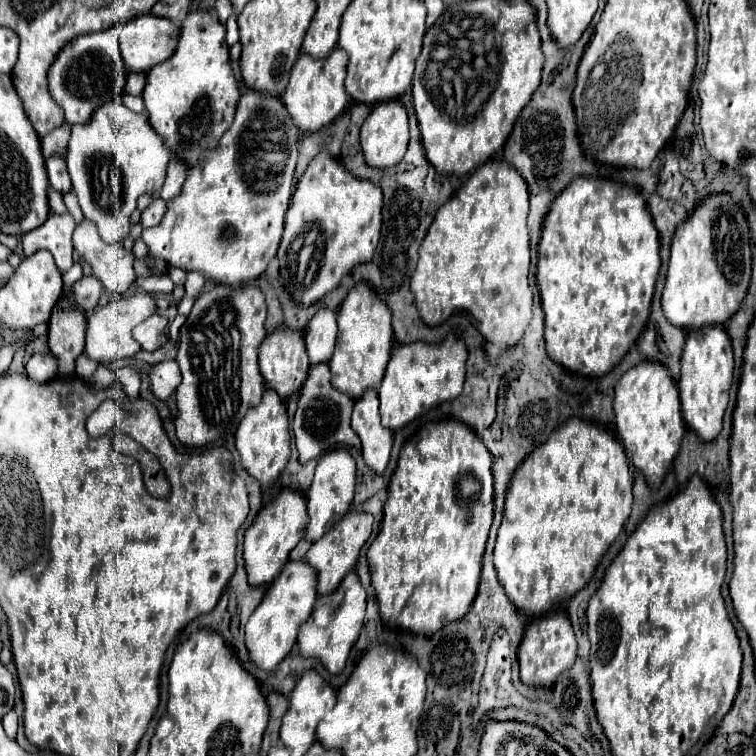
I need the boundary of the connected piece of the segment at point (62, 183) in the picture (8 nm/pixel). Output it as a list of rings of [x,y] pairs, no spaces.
[[[51,155],[47,161],[47,173],[49,173],[49,183],[53,189],[59,193],[67,193],[71,189],[71,179],[67,173],[67,159],[65,155]]]

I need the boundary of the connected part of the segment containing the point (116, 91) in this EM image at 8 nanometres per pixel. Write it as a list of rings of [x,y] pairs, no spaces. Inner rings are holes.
[[[111,27],[99,33],[81,35],[67,43],[49,69],[49,93],[53,101],[63,109],[69,125],[85,123],[97,107],[117,99],[125,87],[125,67],[119,49],[119,27]]]

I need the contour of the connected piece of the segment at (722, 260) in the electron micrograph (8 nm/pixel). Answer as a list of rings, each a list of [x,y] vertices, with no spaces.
[[[713,193],[677,227],[661,307],[669,323],[695,329],[723,325],[741,305],[751,281],[751,231],[729,193]]]

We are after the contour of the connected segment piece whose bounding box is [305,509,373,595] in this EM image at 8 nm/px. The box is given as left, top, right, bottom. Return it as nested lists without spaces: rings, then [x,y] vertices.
[[[351,509],[319,541],[313,543],[313,547],[309,549],[305,561],[311,567],[315,567],[317,573],[319,573],[319,579],[317,579],[317,593],[319,595],[325,595],[325,593],[331,593],[333,589],[337,589],[341,577],[345,577],[345,573],[355,567],[359,551],[361,551],[361,547],[365,545],[365,541],[371,535],[371,527],[373,527],[373,515],[371,513]]]

